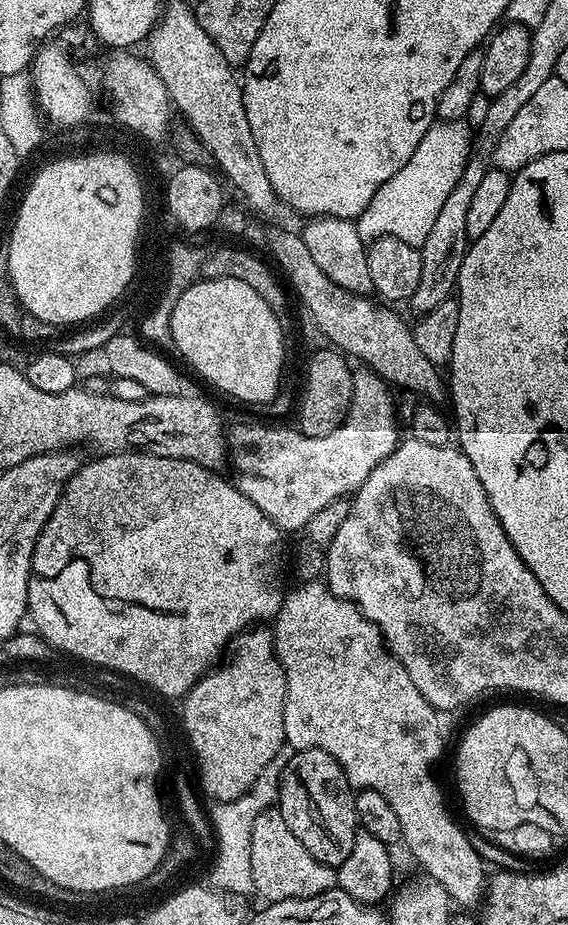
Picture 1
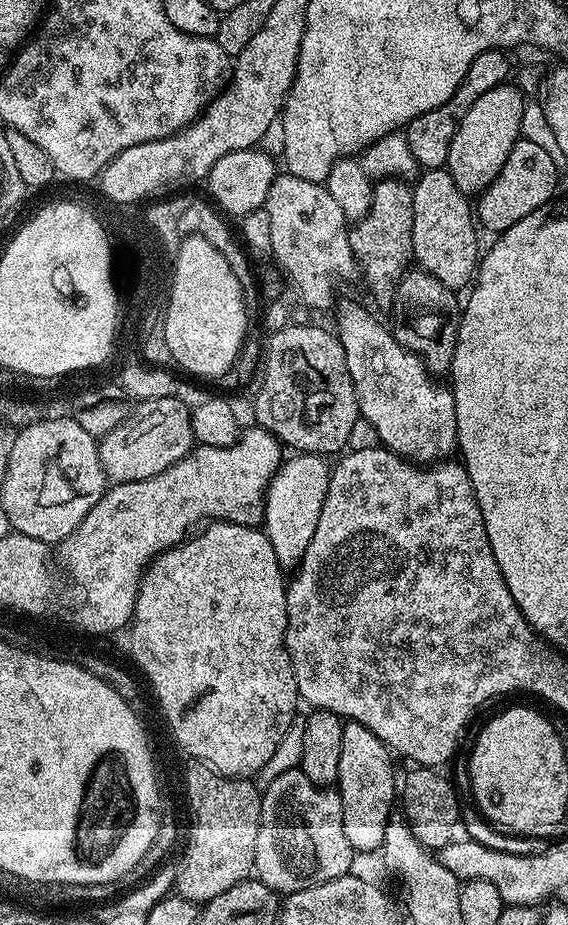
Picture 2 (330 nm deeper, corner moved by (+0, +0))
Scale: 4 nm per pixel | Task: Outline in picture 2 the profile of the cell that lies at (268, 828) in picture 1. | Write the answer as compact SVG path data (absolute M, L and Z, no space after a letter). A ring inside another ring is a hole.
M299 768L278 774L260 797L255 875L278 894L306 890L351 873L354 850L342 826L342 798L332 786L310 782Z

